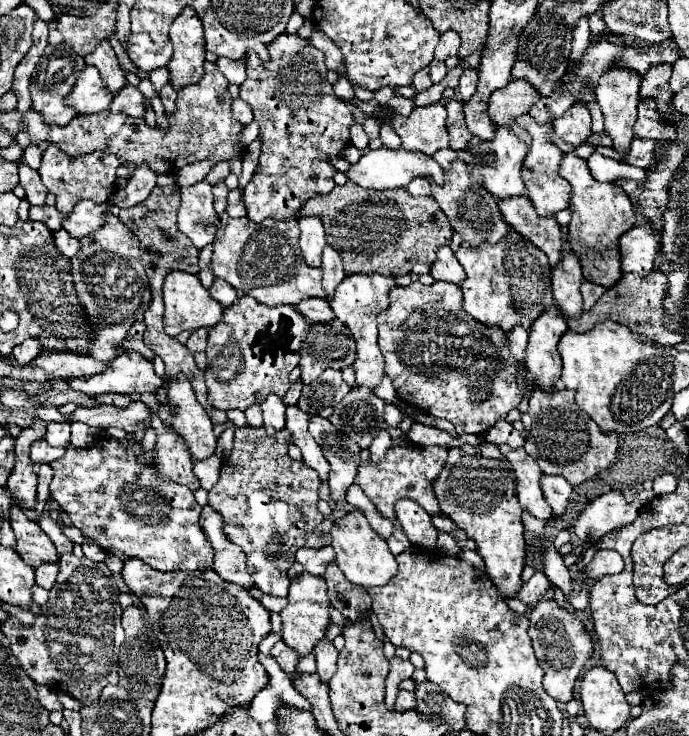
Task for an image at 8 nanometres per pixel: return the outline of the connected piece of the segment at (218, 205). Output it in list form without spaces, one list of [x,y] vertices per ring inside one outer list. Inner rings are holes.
[[[219,181],[217,185],[213,185],[213,195],[215,195],[215,211],[217,213],[223,213],[225,211],[225,205],[227,205],[227,185],[223,181]]]

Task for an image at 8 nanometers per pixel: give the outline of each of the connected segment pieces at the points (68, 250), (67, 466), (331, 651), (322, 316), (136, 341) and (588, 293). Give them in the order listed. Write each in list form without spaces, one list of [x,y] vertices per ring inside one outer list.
[[[59,229],[59,231],[53,233],[53,241],[55,241],[57,251],[59,251],[61,255],[69,257],[69,259],[75,257],[77,251],[79,251],[79,239],[71,239],[71,235],[65,233],[63,229]]]
[[[139,423],[137,429],[129,433],[129,447],[111,437],[99,439],[87,449],[69,445],[65,455],[59,461],[53,461],[55,475],[49,485],[51,497],[61,505],[71,523],[81,529],[87,539],[99,543],[105,551],[117,555],[119,559],[139,557],[157,571],[207,571],[213,565],[213,547],[199,525],[201,505],[195,501],[191,489],[171,479],[159,477],[151,465],[141,465],[137,461],[133,447],[141,445],[145,435],[143,429],[145,425]]]
[[[323,639],[319,641],[319,645],[315,645],[313,653],[317,657],[317,675],[321,677],[323,683],[329,683],[337,669],[337,651],[333,643],[329,639]]]
[[[319,297],[305,299],[305,301],[297,303],[295,309],[297,309],[309,323],[323,323],[323,321],[335,319],[335,313],[331,313],[329,303],[327,303],[325,299],[319,299]]]
[[[139,321],[135,323],[129,333],[127,333],[127,341],[123,341],[123,349],[133,349],[133,351],[139,351],[143,357],[147,359],[155,359],[155,353],[143,343],[143,333],[145,333],[145,325]]]
[[[583,281],[583,285],[581,285],[581,293],[583,293],[583,309],[585,309],[585,311],[591,309],[591,307],[595,305],[595,301],[597,301],[605,291],[607,291],[605,287],[599,287],[599,285],[591,283],[591,281]]]

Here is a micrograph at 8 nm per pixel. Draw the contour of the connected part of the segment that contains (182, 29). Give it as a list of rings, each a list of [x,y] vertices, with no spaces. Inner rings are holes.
[[[185,7],[173,21],[169,37],[173,41],[175,53],[167,69],[171,71],[171,87],[181,89],[183,85],[201,81],[205,69],[205,39],[201,19],[193,7]]]

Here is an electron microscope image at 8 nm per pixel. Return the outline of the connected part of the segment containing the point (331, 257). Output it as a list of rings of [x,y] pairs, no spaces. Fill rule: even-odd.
[[[325,247],[323,251],[323,263],[321,263],[321,273],[323,273],[323,289],[327,293],[327,301],[333,299],[333,293],[335,293],[335,287],[343,281],[345,277],[345,271],[341,267],[341,257],[339,253],[333,249],[333,247]]]

